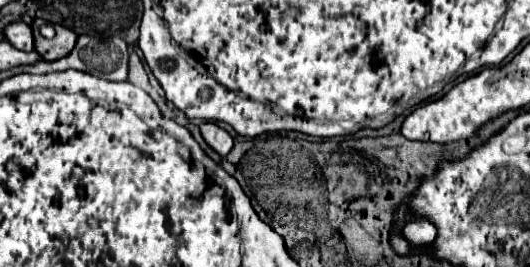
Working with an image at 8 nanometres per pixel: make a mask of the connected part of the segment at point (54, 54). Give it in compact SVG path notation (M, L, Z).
M41 21L33 23L33 35L35 35L35 51L45 59L45 61L57 61L61 57L67 57L67 53L71 53L71 47L75 47L77 35L69 29L65 29L63 25L55 25L57 35L53 39L45 39L39 33Z

